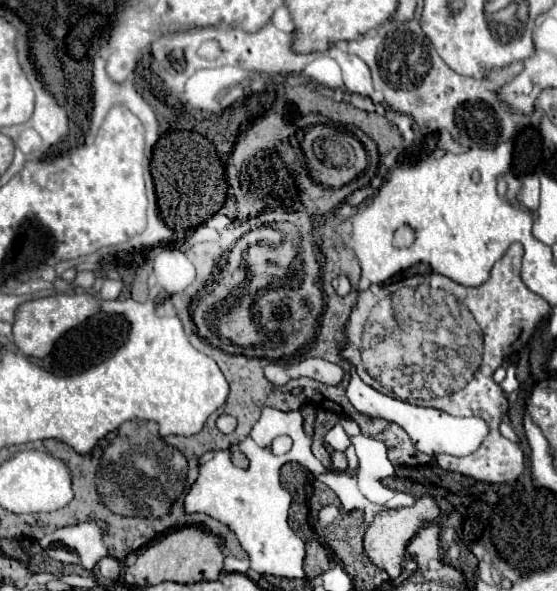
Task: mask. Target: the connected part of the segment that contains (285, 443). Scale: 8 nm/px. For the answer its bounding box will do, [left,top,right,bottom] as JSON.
[271,437,291,455]

